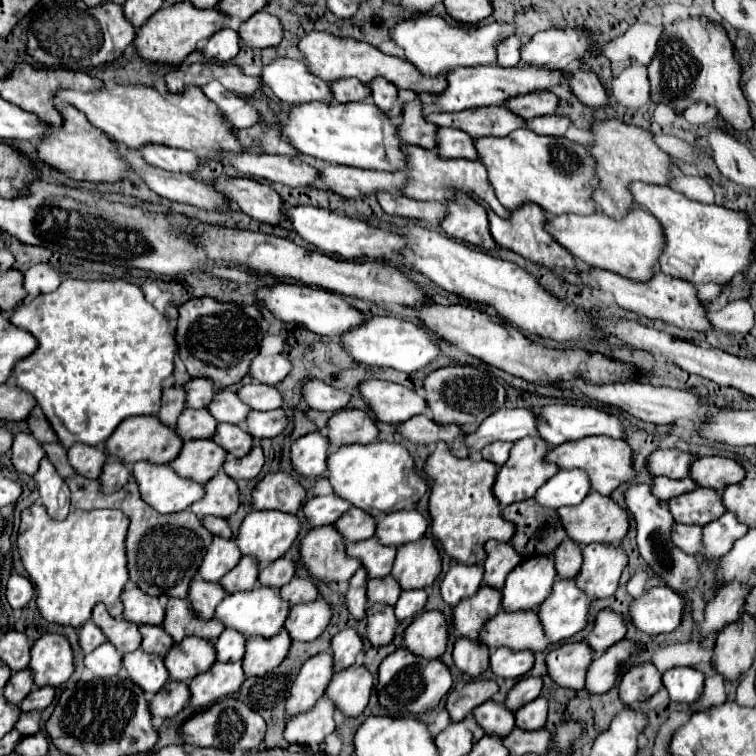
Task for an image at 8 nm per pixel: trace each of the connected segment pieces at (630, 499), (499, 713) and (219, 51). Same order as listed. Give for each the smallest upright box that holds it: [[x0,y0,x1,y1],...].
[[624,482,700,592],[472,700,514,738],[202,28,240,62]]

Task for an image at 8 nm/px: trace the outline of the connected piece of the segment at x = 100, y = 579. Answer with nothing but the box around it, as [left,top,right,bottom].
[16,504,128,628]

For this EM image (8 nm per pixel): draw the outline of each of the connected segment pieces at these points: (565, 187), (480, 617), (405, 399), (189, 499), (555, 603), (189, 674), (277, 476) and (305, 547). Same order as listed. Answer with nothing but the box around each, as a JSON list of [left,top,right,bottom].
[[476,128,598,216],[452,584,502,640],[358,380,426,424],[132,462,204,514],[538,580,588,644],[164,636,216,680],[252,472,306,514],[300,526,360,582]]

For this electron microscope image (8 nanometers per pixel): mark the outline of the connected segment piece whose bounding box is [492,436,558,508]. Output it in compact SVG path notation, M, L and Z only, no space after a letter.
M526 436L526 438L520 438L518 442L512 444L512 452L510 452L510 458L506 460L504 466L498 468L498 474L496 474L496 482L492 486L492 492L496 496L496 500L500 502L500 506L508 506L512 502L522 502L522 500L528 500L536 494L536 490L548 480L552 478L558 468L556 464L550 464L544 460L546 456L546 442L540 438L540 436Z

